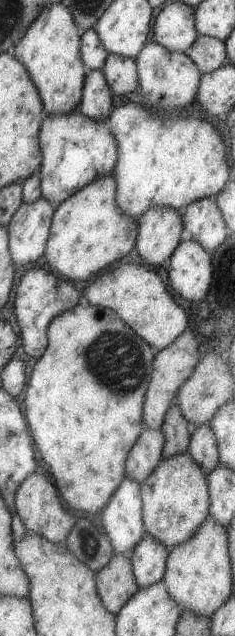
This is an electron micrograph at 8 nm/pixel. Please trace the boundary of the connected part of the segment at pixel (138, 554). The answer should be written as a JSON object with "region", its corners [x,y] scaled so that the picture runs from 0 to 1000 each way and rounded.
{"region":[[[609,840],[549,871],[566,898],[596,925],[698,910],[719,863],[643,840]]]}

